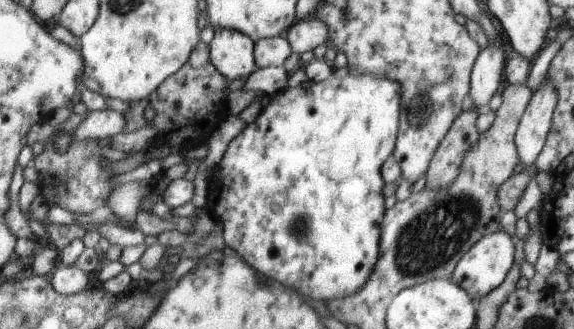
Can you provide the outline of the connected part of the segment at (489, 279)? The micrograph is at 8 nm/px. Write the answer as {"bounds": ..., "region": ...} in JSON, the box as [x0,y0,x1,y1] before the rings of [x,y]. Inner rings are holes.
{"bounds":[450,230,516,302],"region":[[[503,230],[483,236],[457,263],[450,277],[451,282],[461,286],[475,302],[480,301],[483,296],[487,296],[489,292],[495,290],[511,270],[511,266],[514,264],[513,258],[515,258],[515,241],[516,239],[511,238]]]}

